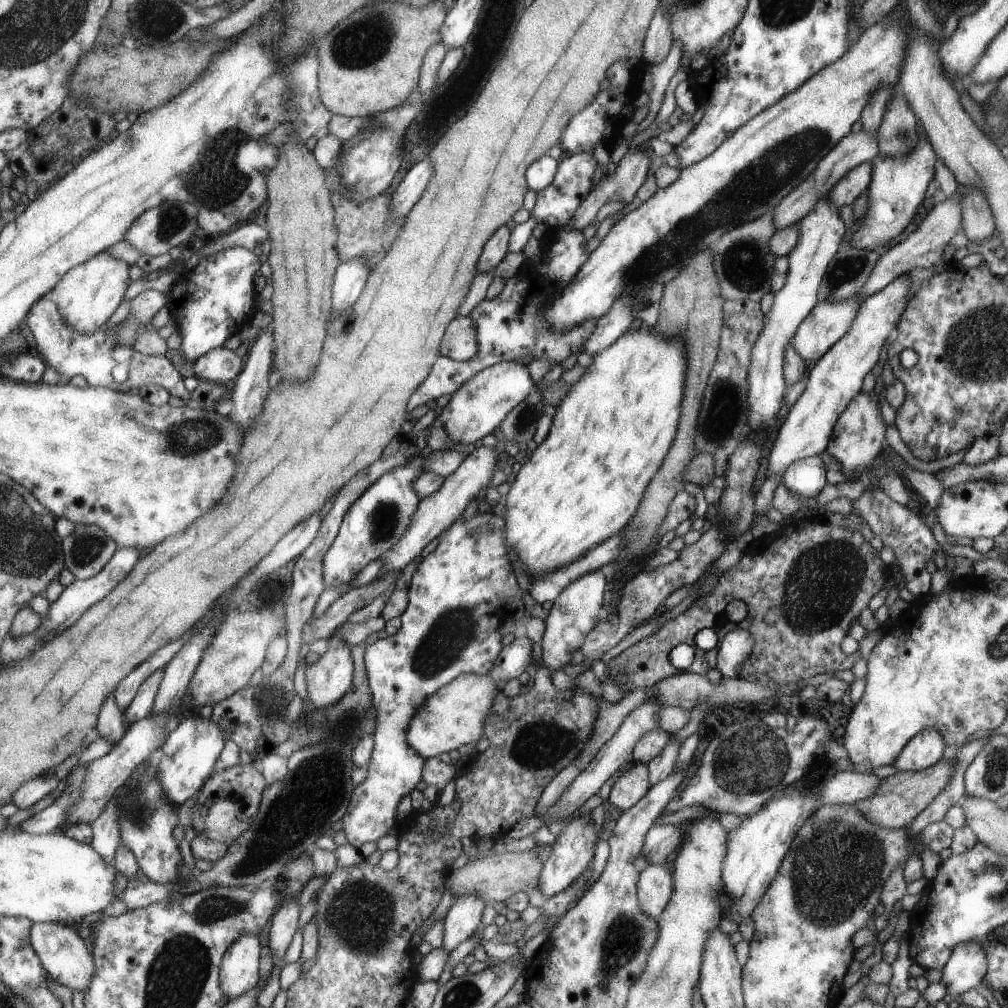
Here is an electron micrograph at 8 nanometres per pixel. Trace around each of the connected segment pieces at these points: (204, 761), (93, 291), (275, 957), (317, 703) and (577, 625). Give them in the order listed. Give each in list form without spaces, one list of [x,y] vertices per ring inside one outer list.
[[[199,716],[180,718],[178,726],[168,733],[160,747],[163,760],[153,769],[161,780],[161,792],[166,794],[166,800],[181,805],[193,797],[214,774],[224,744],[219,728],[208,719]]]
[[[106,251],[80,266],[71,268],[52,291],[65,322],[80,333],[92,333],[103,328],[105,322],[115,314],[119,304],[123,302],[123,296],[131,284],[129,268],[125,260],[119,260]]]
[[[283,897],[283,906],[279,908],[271,919],[269,936],[267,938],[268,947],[272,952],[272,968],[279,969],[284,965],[286,948],[289,946],[294,932],[298,928],[297,898],[287,899]]]
[[[336,634],[327,640],[327,650],[317,661],[306,664],[305,668],[308,700],[316,709],[335,704],[351,686],[351,647]]]
[[[599,569],[583,573],[583,576],[568,584],[552,600],[549,614],[546,619],[543,619],[544,631],[540,640],[540,660],[542,661],[540,664],[550,674],[569,664],[571,654],[581,648],[583,640],[595,626],[597,610],[603,604],[603,588],[605,588],[606,577],[608,576],[603,576]]]

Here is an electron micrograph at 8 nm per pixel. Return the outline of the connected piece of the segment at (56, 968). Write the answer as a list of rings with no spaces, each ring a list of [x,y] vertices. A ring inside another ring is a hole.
[[[44,922],[35,923],[32,928],[32,945],[38,952],[48,975],[62,986],[70,990],[87,990],[92,984],[96,972],[96,958],[89,952],[89,946],[79,936],[77,931],[68,923]]]

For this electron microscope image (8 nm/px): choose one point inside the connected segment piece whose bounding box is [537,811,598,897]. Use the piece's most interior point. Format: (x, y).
(572, 849)

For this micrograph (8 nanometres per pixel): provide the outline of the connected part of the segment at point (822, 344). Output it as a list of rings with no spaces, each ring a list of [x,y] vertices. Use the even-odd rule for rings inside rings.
[[[857,295],[847,300],[818,302],[794,332],[791,347],[808,366],[813,364],[846,333],[861,302]]]

